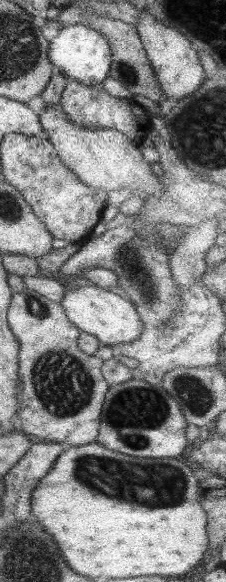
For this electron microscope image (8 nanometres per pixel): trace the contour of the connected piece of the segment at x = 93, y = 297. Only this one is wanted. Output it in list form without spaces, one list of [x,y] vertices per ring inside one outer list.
[[[95,285],[80,286],[80,288],[67,287],[60,306],[64,309],[66,318],[78,330],[96,338],[100,345],[116,349],[118,344],[136,340],[143,331],[143,322],[136,312],[135,306],[113,290],[107,291]]]

